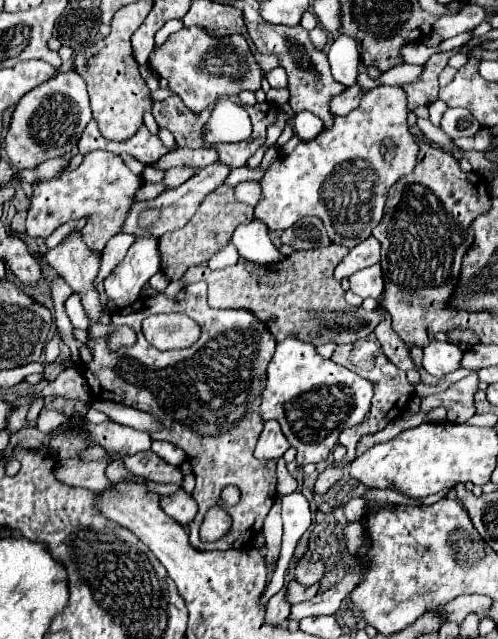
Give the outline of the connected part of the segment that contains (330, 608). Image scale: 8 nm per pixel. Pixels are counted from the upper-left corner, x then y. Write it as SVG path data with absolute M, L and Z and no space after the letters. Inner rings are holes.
M352 569L338 585L330 587L328 591L322 591L322 595L316 595L310 601L292 605L288 621L292 621L292 619L300 621L300 619L304 619L308 615L334 615L340 609L342 599L348 597L348 593L358 583L358 573L360 573L360 569Z

